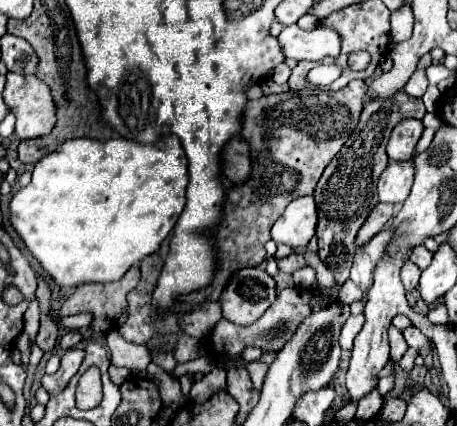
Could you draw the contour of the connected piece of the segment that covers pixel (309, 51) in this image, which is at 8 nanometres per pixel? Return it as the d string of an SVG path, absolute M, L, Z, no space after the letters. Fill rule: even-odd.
M288 26L278 36L280 48L284 58L294 60L322 60L324 56L338 58L340 54L340 38L332 28L314 28L312 32L306 32L302 28Z

